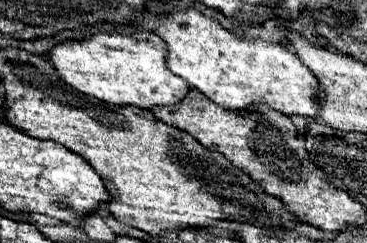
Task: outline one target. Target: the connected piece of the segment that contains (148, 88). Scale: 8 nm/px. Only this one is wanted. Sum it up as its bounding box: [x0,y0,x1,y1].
[49,32,191,110]

